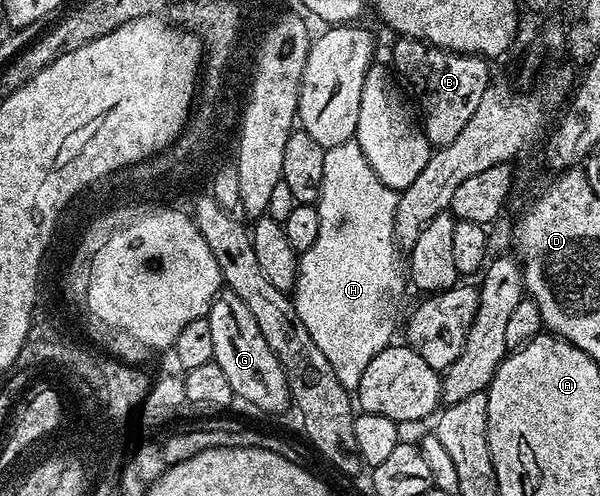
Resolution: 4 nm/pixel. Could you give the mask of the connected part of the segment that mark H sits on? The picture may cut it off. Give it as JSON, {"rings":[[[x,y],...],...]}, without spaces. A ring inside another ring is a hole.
{"rings":[[[350,141],[346,144],[338,144],[338,148],[330,148],[324,151],[326,156],[326,165],[324,176],[322,176],[322,188],[320,189],[320,200],[316,203],[316,211],[318,212],[318,236],[314,240],[314,244],[309,250],[303,251],[299,255],[296,263],[296,289],[294,291],[294,301],[296,311],[298,312],[298,320],[302,320],[302,324],[306,324],[306,332],[310,332],[310,337],[314,339],[314,344],[318,344],[326,360],[330,362],[330,368],[334,368],[334,376],[338,376],[338,384],[342,384],[342,388],[349,392],[355,392],[358,388],[358,380],[362,380],[362,372],[366,372],[366,364],[370,364],[370,360],[374,360],[374,356],[378,356],[378,352],[382,352],[393,341],[392,326],[388,322],[384,322],[384,313],[388,310],[388,301],[392,298],[395,290],[400,290],[406,286],[406,274],[396,263],[396,254],[398,255],[398,243],[396,241],[396,202],[398,199],[397,191],[392,190],[386,184],[382,184],[382,180],[378,180],[378,176],[374,172],[374,168],[366,160],[363,155],[362,148],[356,141]]]}

